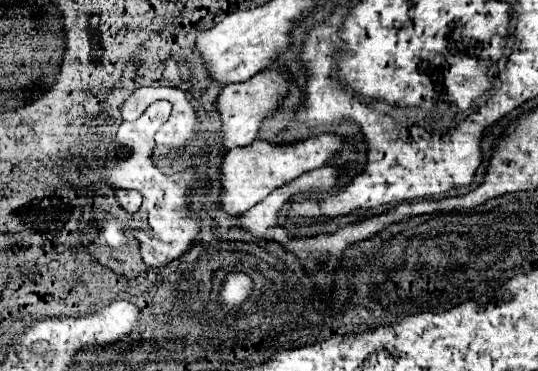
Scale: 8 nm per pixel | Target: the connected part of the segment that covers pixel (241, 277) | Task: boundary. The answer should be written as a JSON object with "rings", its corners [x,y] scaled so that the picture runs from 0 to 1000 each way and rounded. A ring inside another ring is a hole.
{"rings":[[[428,733],[416,755],[416,771],[413,771],[413,825],[416,830],[435,830],[442,819],[450,819],[465,787],[468,787],[468,755],[465,744],[450,739],[450,733]]]}

